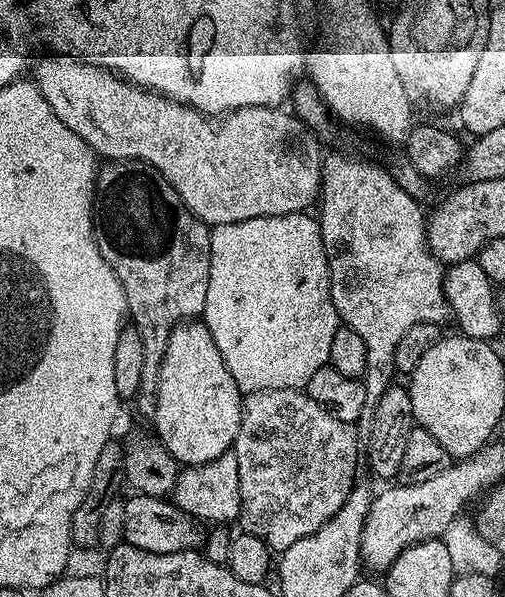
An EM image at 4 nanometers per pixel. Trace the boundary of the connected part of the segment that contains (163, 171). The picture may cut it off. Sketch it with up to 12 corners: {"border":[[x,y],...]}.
{"border":[[72,57],[36,88],[101,160],[148,163],[204,223],[304,213],[317,132],[223,118]]}

